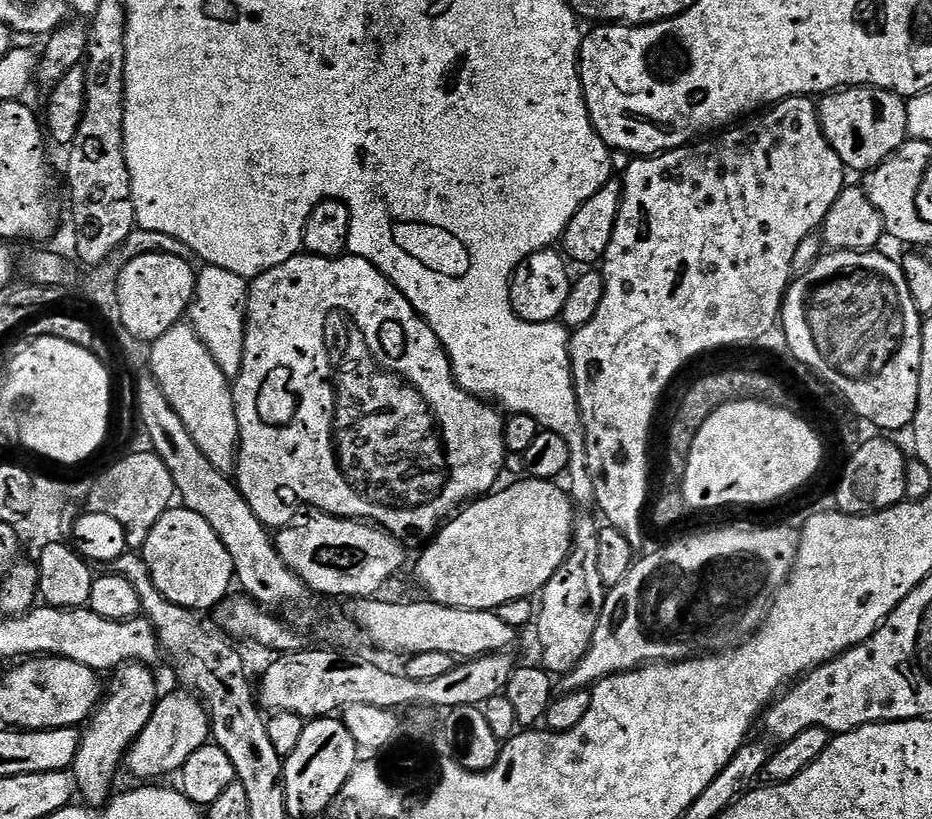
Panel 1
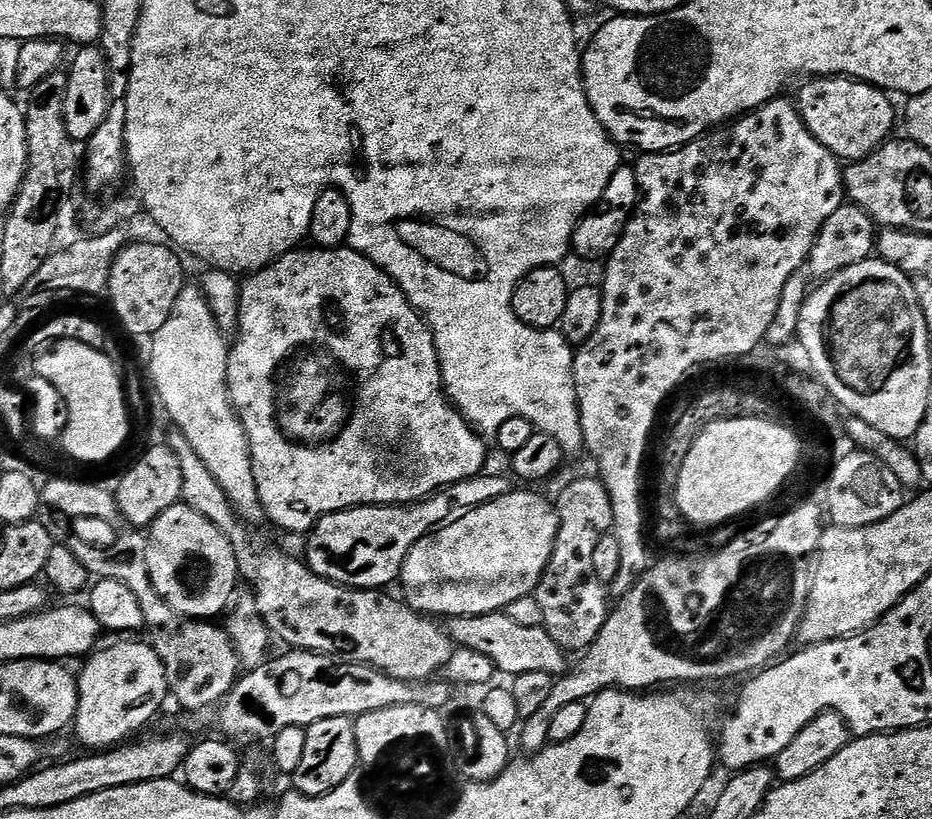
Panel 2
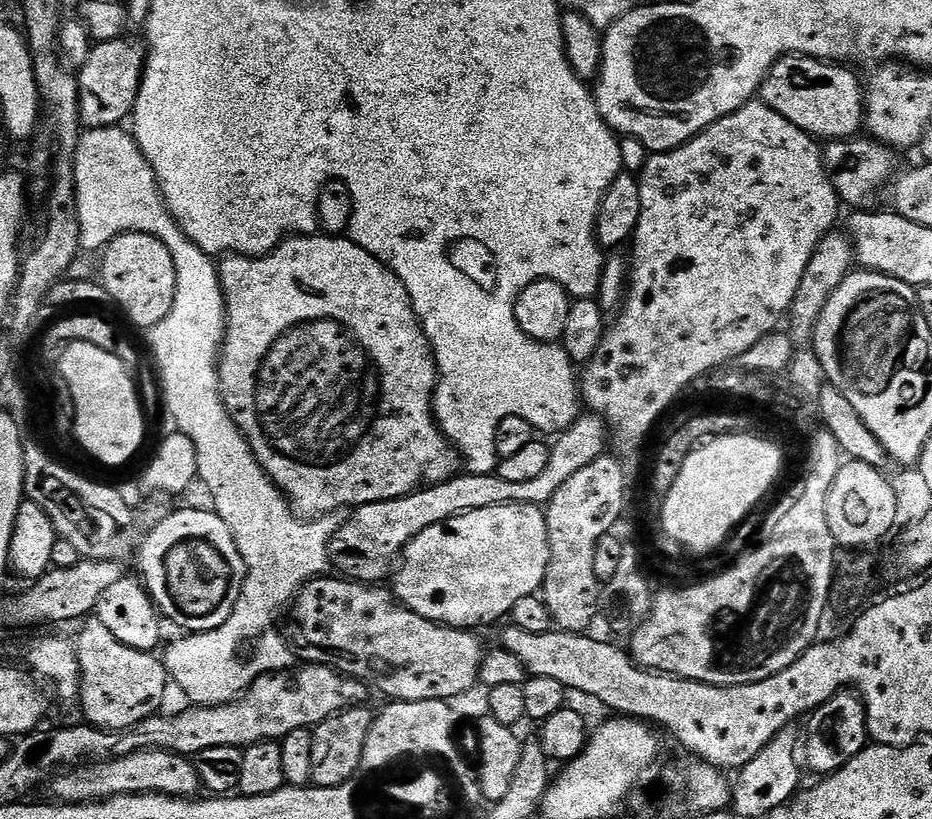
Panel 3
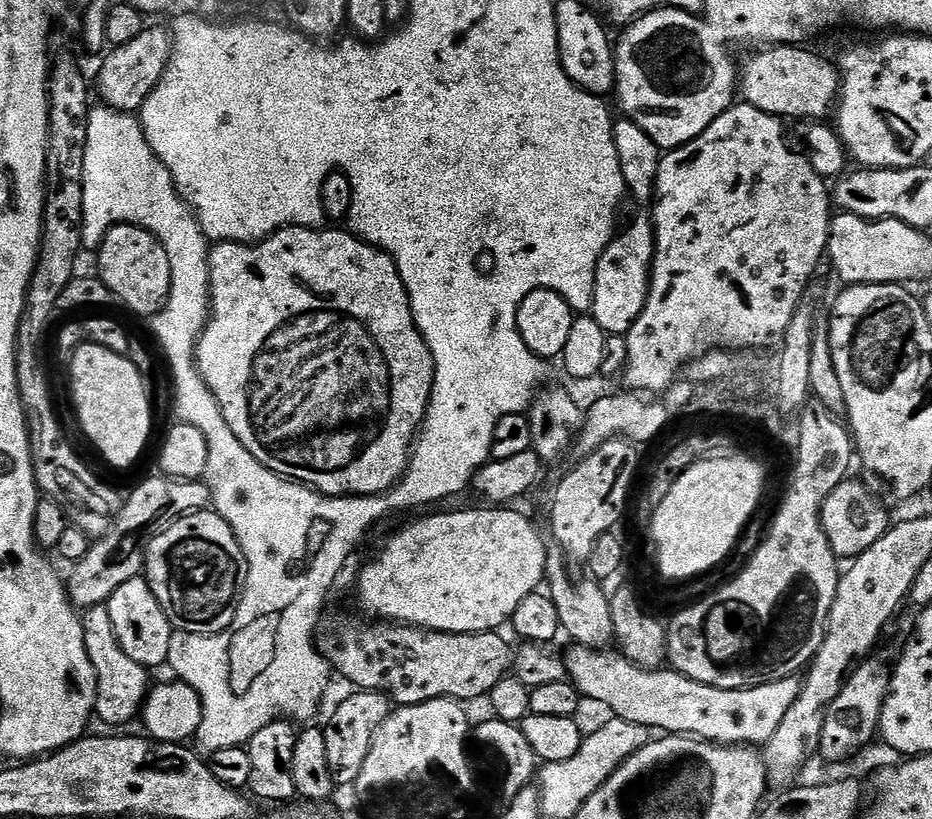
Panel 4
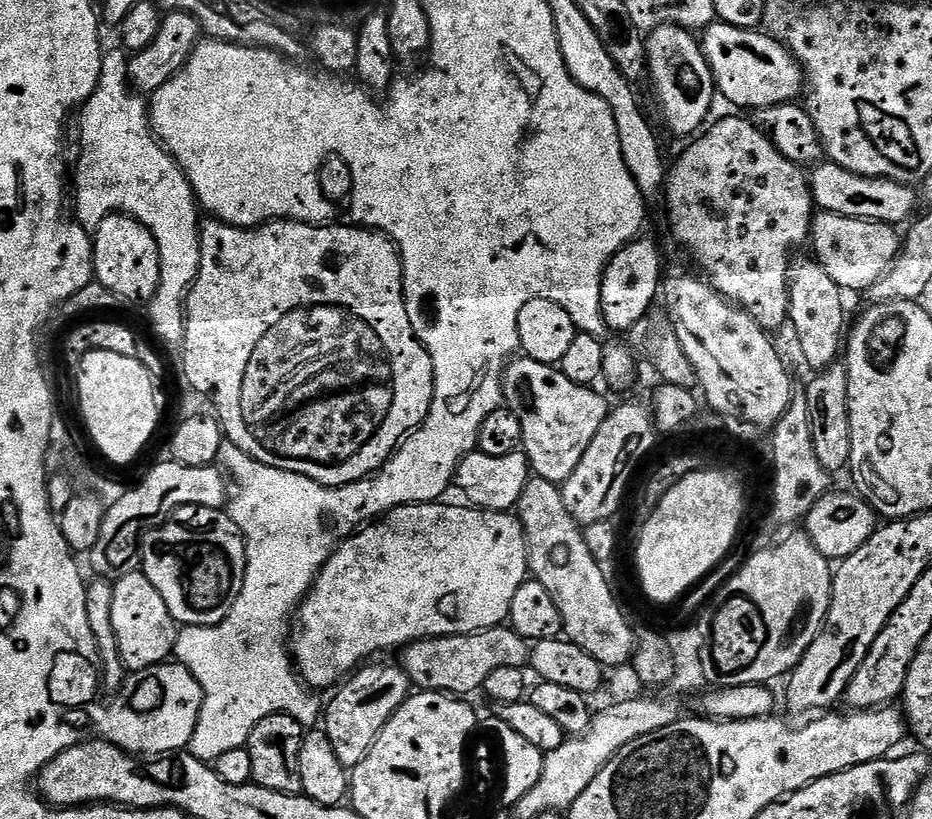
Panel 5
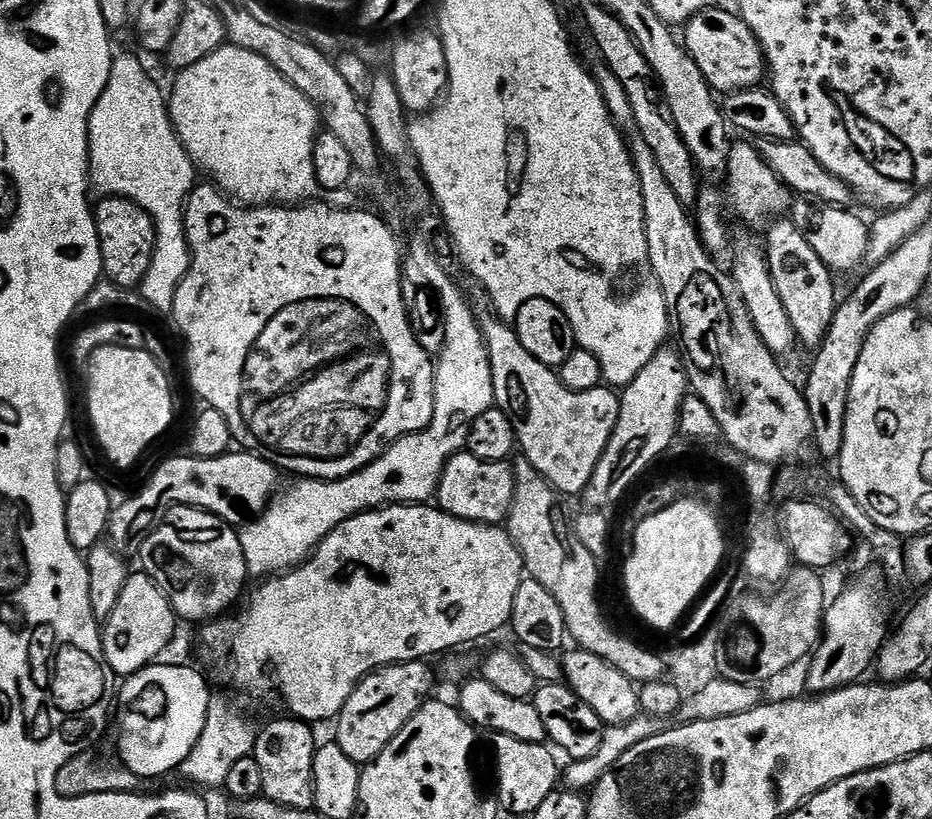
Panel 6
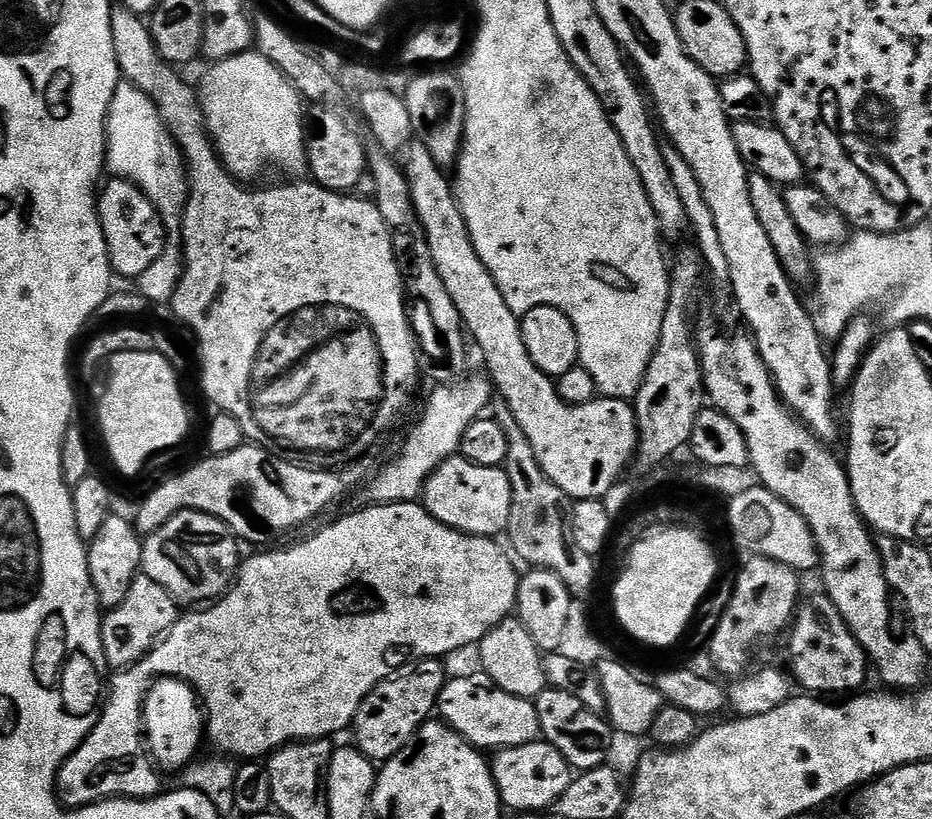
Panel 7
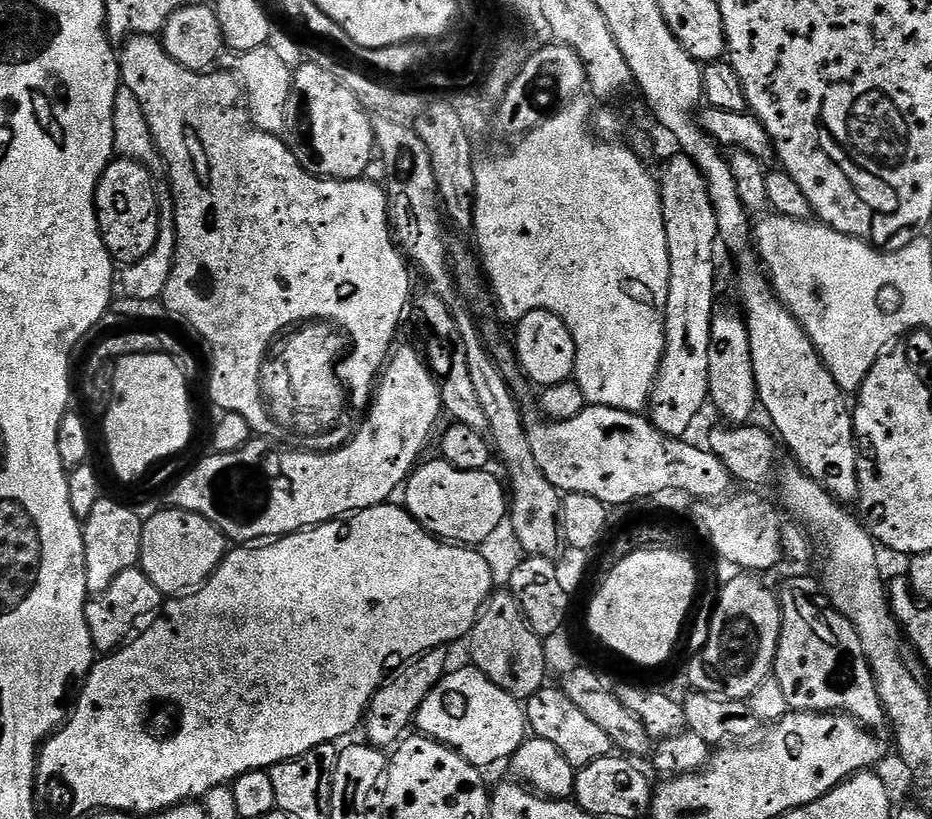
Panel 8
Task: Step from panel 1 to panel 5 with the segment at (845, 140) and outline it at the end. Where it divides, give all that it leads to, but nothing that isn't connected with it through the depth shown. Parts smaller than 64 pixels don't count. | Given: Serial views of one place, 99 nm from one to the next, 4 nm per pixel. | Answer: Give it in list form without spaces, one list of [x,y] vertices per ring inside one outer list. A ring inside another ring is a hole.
[[[715,22],[702,32],[704,57],[712,71],[717,93],[721,97],[724,95],[736,110],[791,104],[799,97],[796,95],[799,92],[801,95],[806,88],[804,70],[796,57],[788,51],[787,44],[767,31],[760,31],[756,28],[739,28],[733,24]]]

